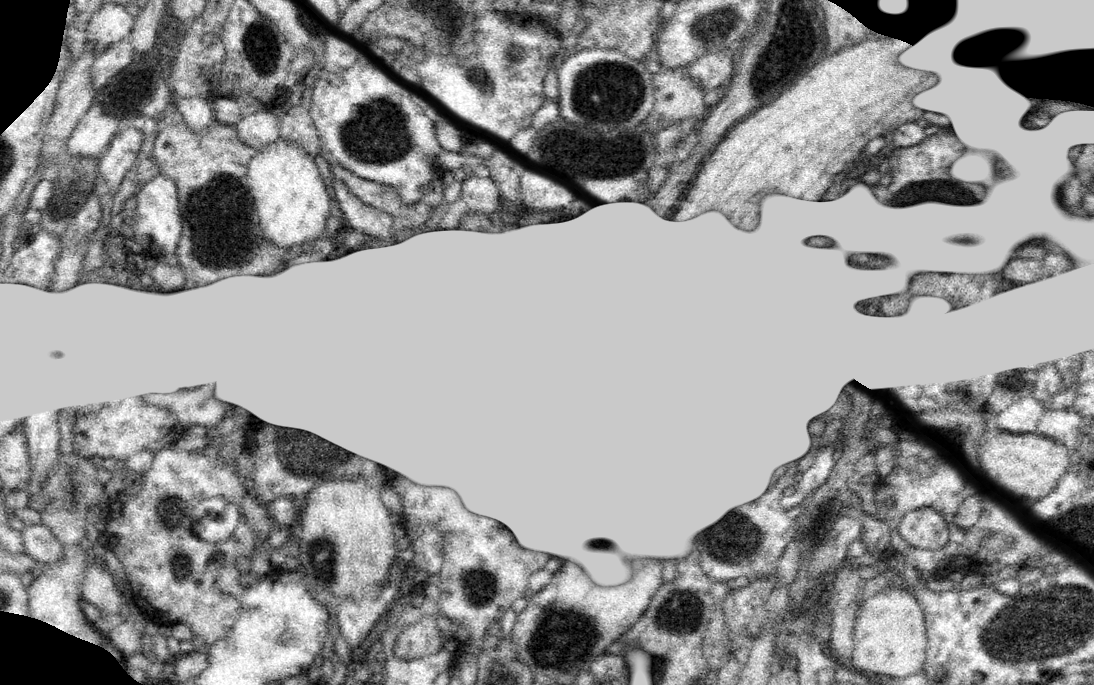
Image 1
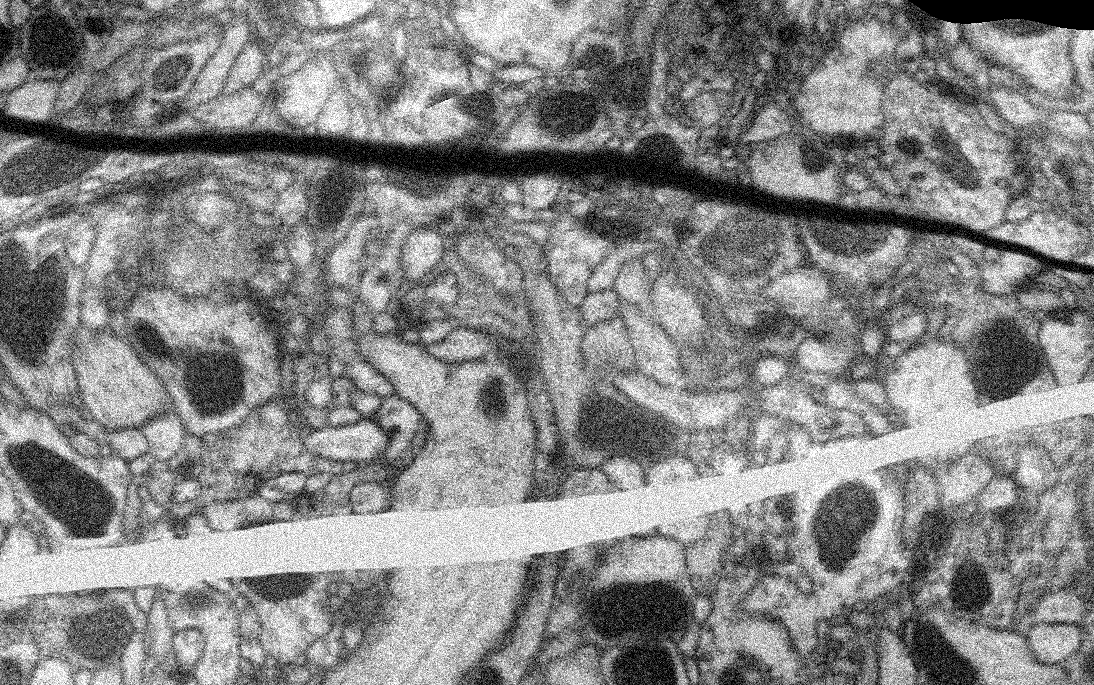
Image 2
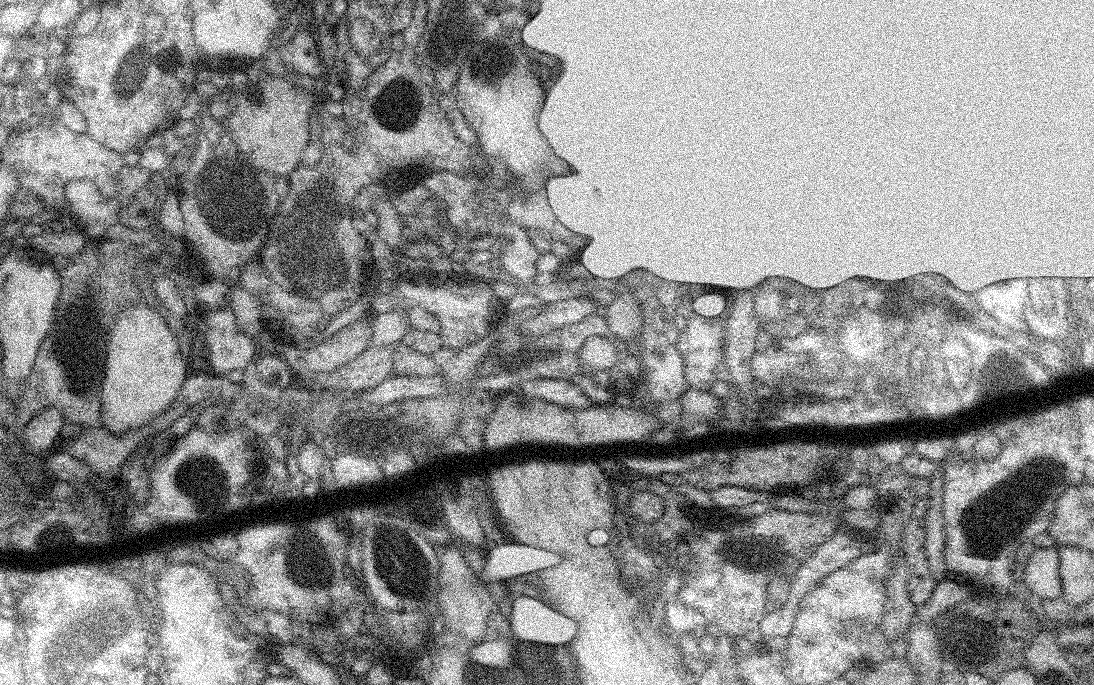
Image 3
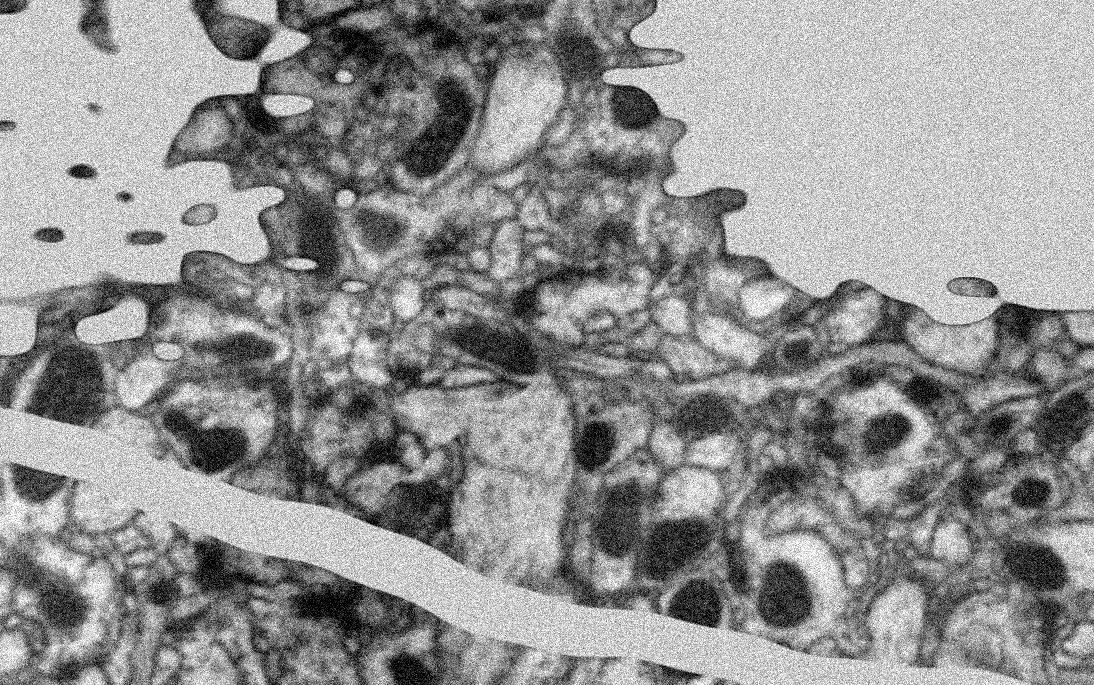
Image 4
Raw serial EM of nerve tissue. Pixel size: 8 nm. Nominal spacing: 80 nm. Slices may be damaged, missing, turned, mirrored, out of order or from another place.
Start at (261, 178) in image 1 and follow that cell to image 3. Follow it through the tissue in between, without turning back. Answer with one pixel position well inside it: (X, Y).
(143, 367)

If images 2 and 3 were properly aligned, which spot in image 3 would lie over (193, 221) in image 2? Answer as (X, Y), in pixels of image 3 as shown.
(843, 320)

